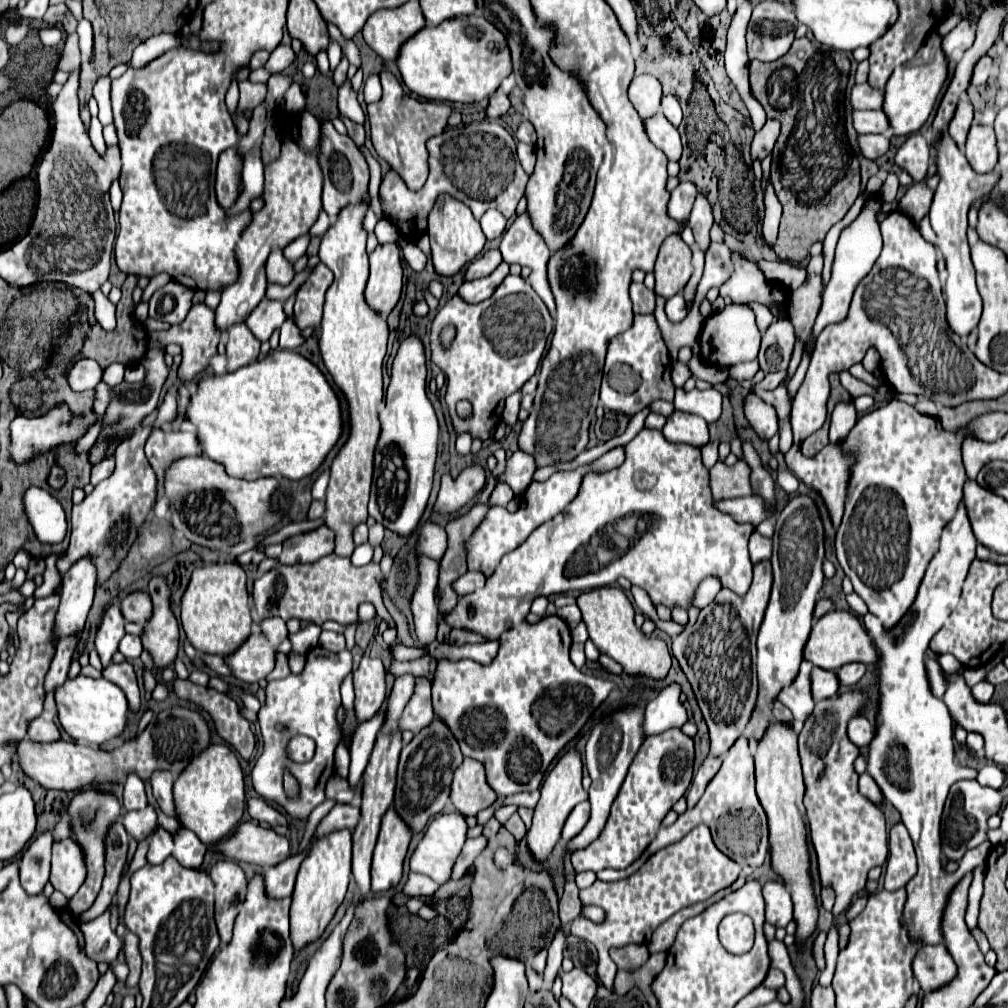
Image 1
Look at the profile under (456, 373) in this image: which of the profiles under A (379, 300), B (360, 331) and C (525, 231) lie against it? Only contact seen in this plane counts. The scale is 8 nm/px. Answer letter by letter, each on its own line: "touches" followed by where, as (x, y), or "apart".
A: apart
B: apart
C: touches (542, 300)

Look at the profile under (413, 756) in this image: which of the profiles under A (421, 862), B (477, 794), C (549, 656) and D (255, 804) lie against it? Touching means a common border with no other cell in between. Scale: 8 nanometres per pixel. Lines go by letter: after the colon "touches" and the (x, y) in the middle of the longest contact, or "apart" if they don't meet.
A: touches (430, 819)
B: touches (451, 780)
C: touches (451, 734)
D: apart

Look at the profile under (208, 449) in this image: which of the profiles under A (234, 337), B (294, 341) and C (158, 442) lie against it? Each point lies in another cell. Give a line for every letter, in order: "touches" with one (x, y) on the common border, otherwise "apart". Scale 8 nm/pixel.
A: touches (243, 365)
B: touches (285, 349)
C: touches (198, 446)

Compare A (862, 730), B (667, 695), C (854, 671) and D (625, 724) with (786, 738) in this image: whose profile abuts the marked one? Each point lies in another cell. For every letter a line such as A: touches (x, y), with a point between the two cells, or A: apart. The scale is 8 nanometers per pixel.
A: apart
B: apart
C: apart
D: apart

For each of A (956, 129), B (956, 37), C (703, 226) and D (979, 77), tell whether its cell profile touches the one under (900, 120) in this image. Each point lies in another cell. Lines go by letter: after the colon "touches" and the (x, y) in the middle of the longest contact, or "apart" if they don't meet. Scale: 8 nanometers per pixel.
A: apart
B: touches (942, 52)
C: apart
D: apart

